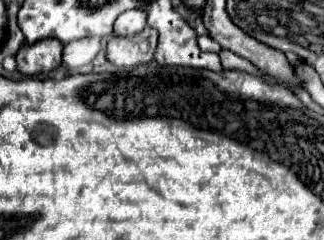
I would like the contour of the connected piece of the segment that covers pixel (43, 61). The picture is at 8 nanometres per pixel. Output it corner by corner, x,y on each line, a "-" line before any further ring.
45,38
35,44
25,44
17,52
17,68
25,76
49,74
61,66
61,52
63,44
57,38

